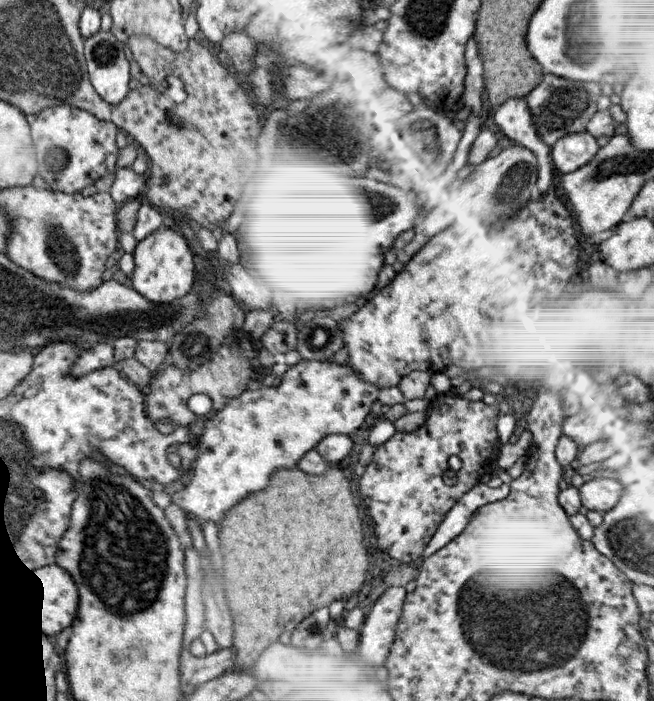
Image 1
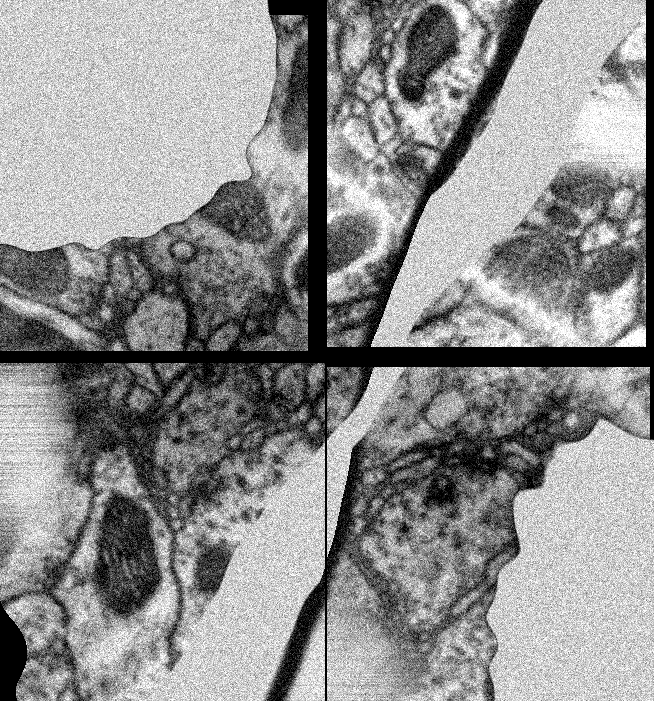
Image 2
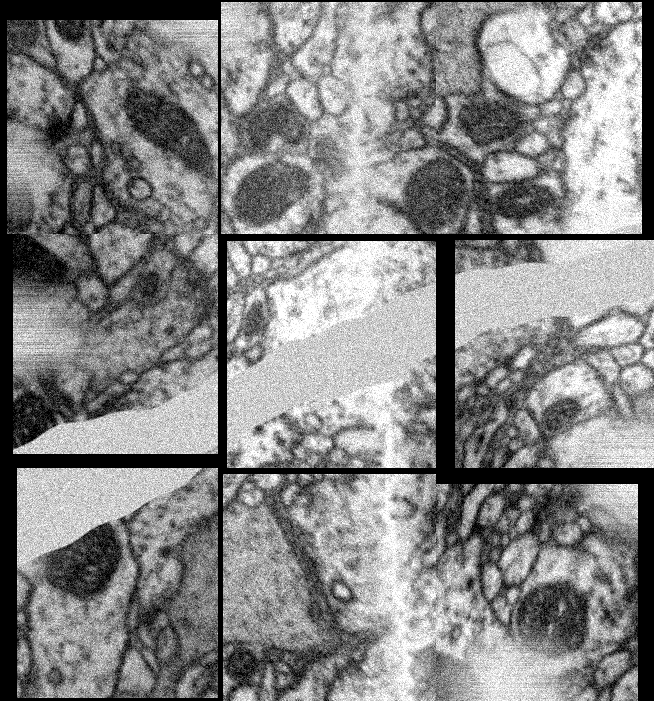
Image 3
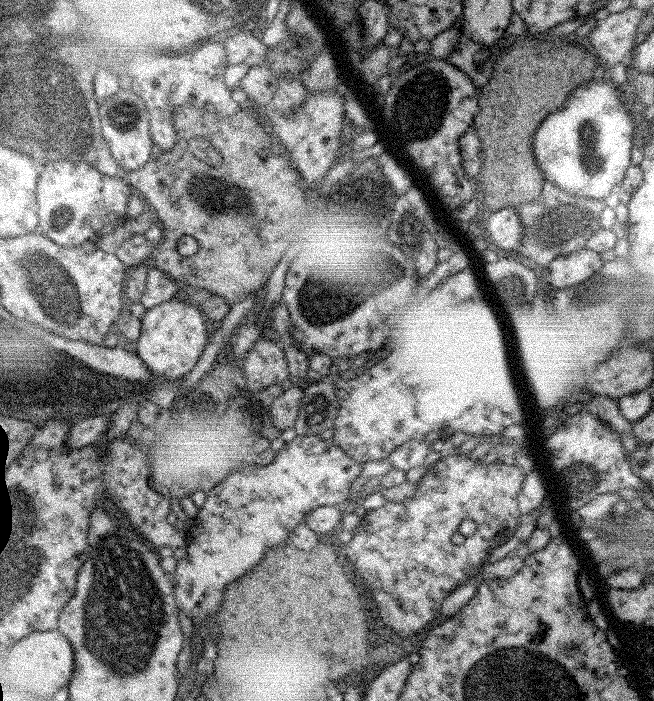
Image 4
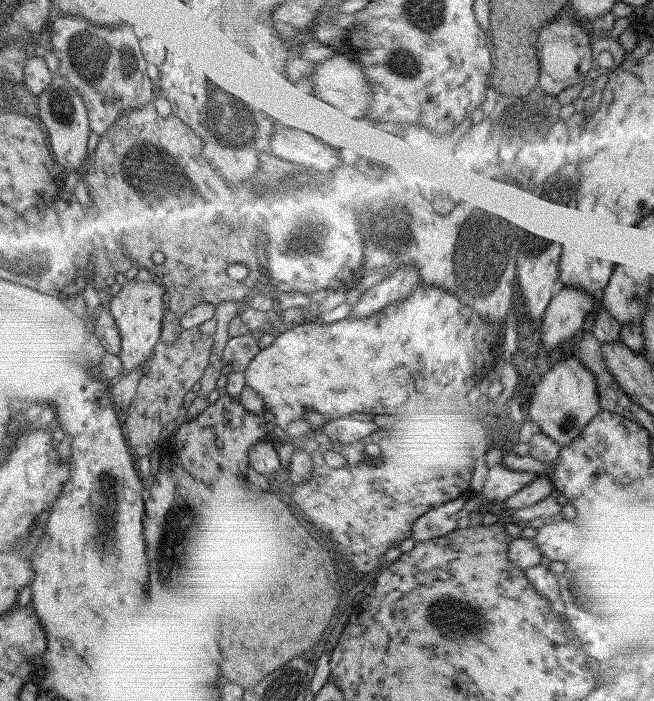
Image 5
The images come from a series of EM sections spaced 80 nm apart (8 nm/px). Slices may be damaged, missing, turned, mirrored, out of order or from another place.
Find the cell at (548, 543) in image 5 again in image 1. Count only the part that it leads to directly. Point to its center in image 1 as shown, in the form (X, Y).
(599, 495)

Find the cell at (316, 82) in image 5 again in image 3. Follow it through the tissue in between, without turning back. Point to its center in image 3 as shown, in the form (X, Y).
(332, 95)

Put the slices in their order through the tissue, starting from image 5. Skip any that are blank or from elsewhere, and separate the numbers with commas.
5, 2, 3, 4, 1

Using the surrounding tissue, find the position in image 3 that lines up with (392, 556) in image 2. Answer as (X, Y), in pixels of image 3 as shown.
(326, 540)

